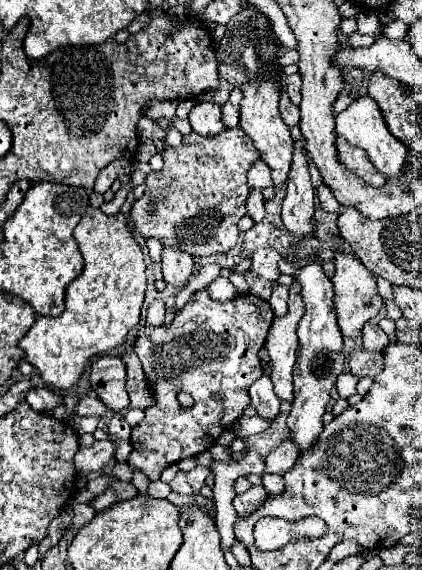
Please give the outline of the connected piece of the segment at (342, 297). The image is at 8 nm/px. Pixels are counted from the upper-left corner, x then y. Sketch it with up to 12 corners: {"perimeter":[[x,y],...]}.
{"perimeter":[[344,250],[334,252],[334,308],[346,338],[384,306],[376,280]]}

